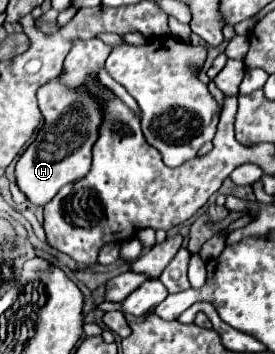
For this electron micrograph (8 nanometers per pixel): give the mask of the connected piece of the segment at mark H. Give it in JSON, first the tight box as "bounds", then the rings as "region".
{"bounds":[16,76,104,206],"region":[[[60,76],[40,86],[38,102],[40,112],[44,114],[44,126],[16,164],[16,184],[32,204],[44,206],[64,184],[84,178],[84,174],[90,170],[92,146],[98,140],[104,112],[100,90],[102,88],[88,88],[88,84],[82,84],[80,88],[70,88],[60,82]]]}

